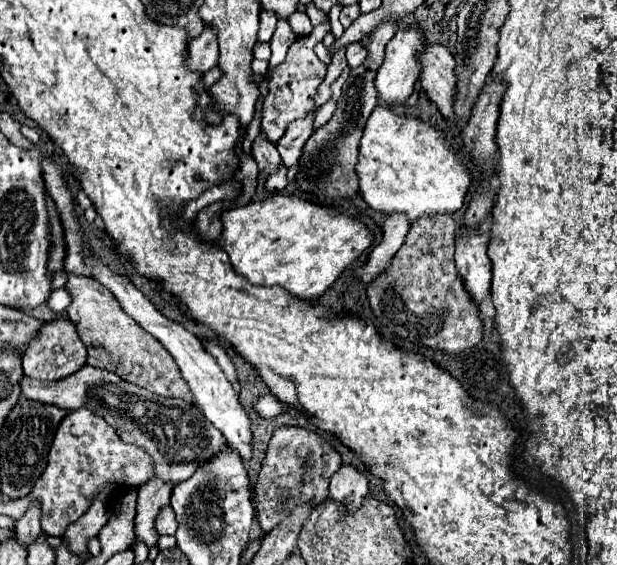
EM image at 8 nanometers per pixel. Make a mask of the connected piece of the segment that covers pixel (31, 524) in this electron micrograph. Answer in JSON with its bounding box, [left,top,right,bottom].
[16,505,42,547]

